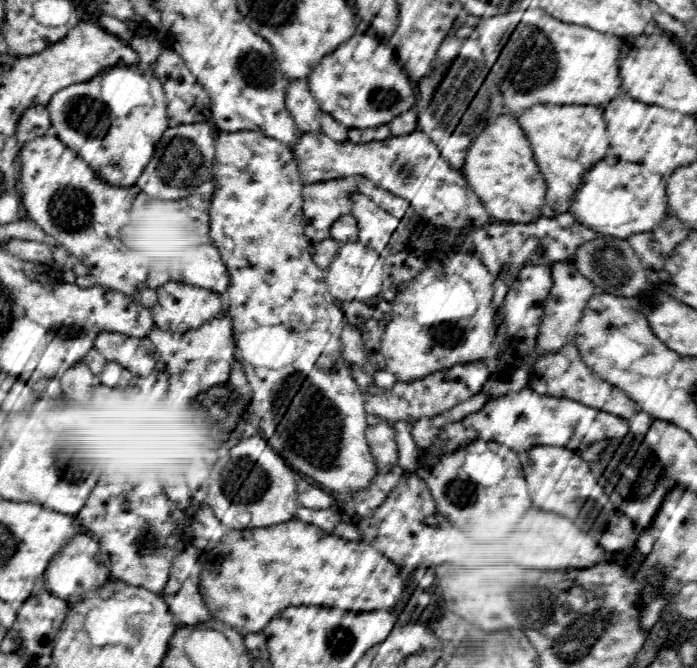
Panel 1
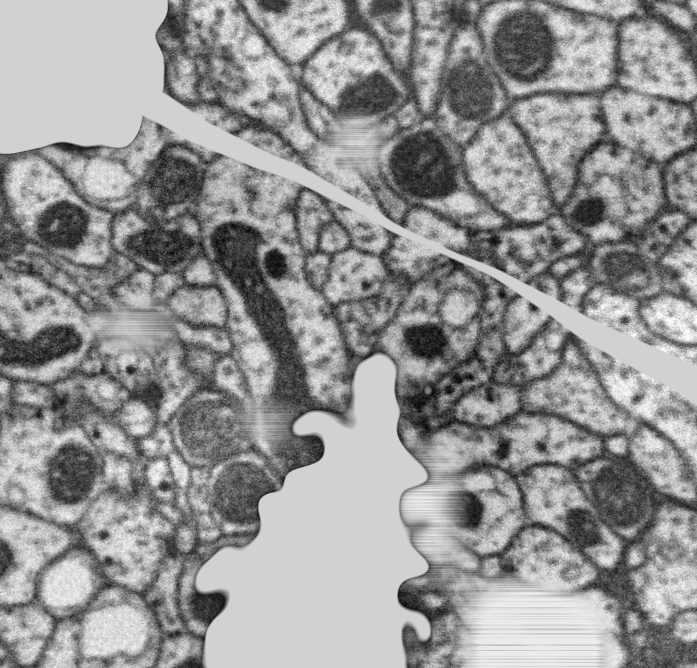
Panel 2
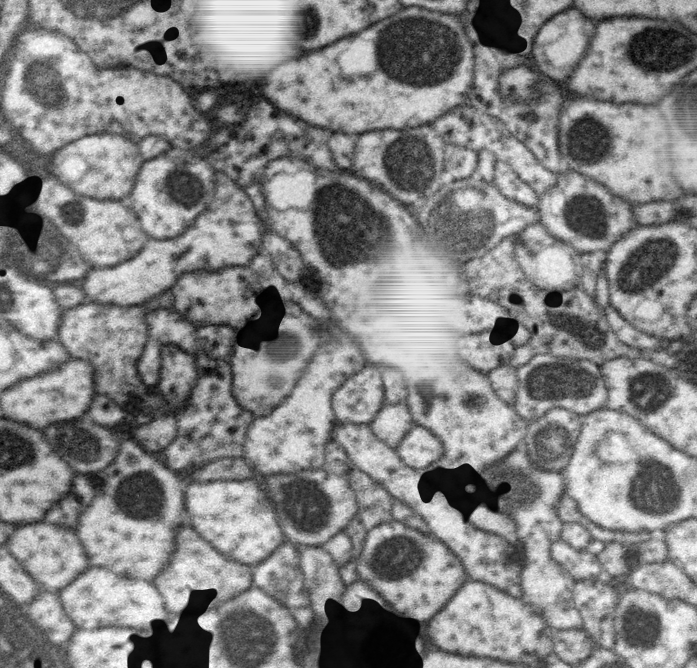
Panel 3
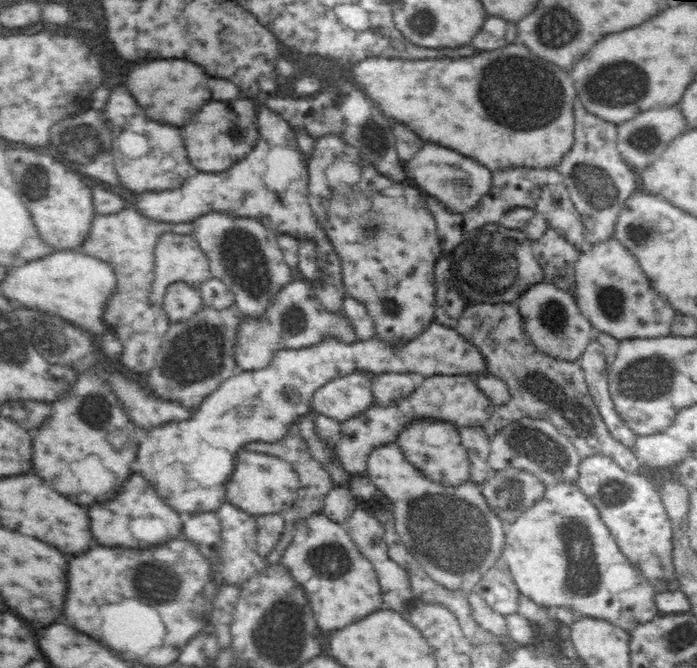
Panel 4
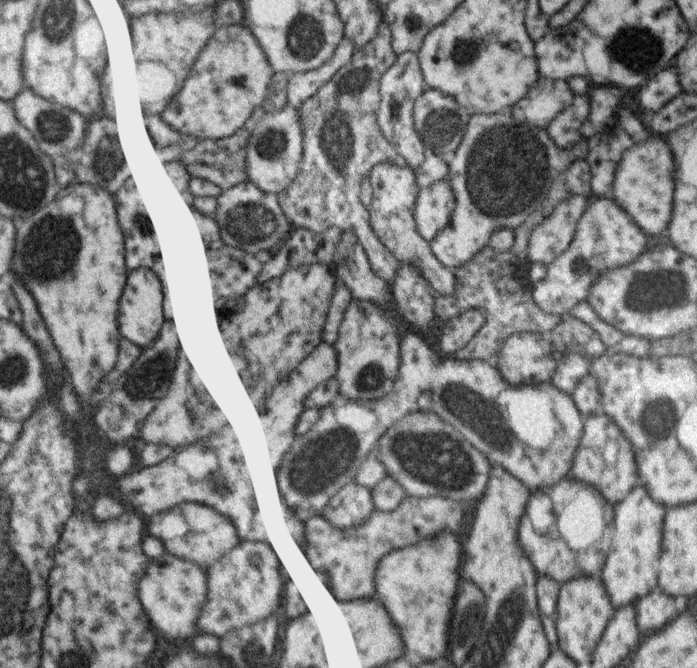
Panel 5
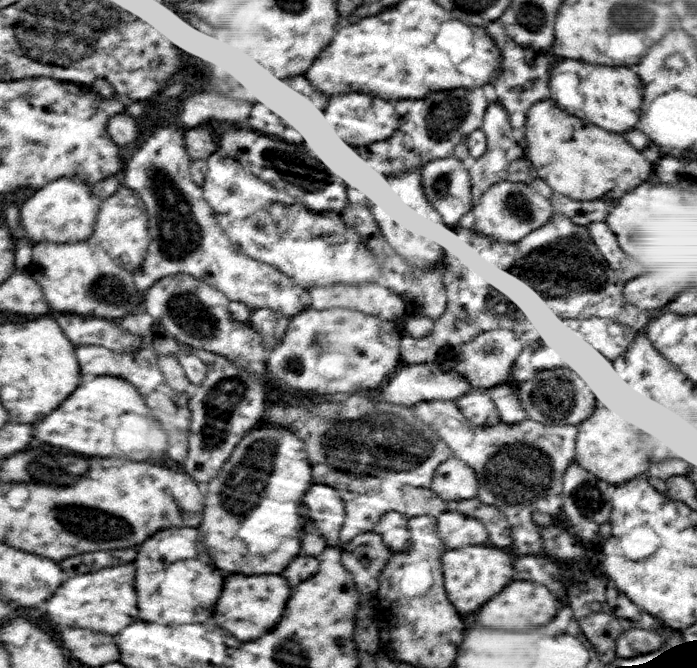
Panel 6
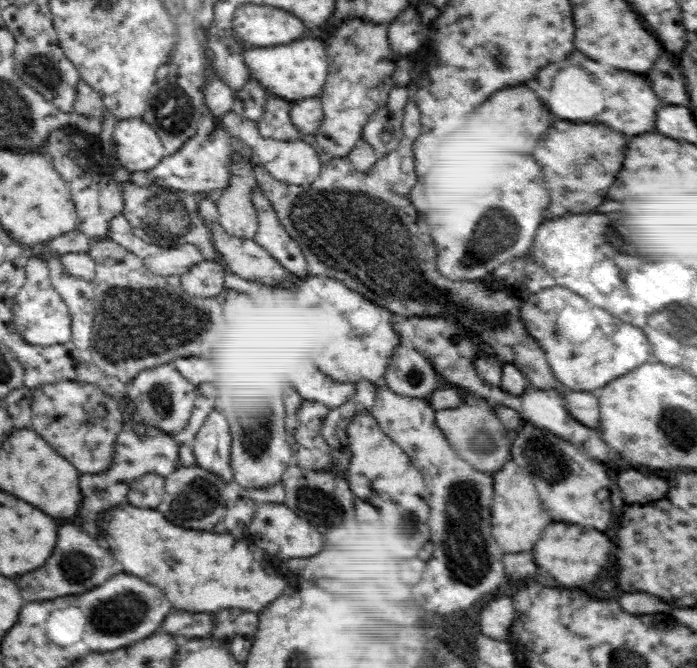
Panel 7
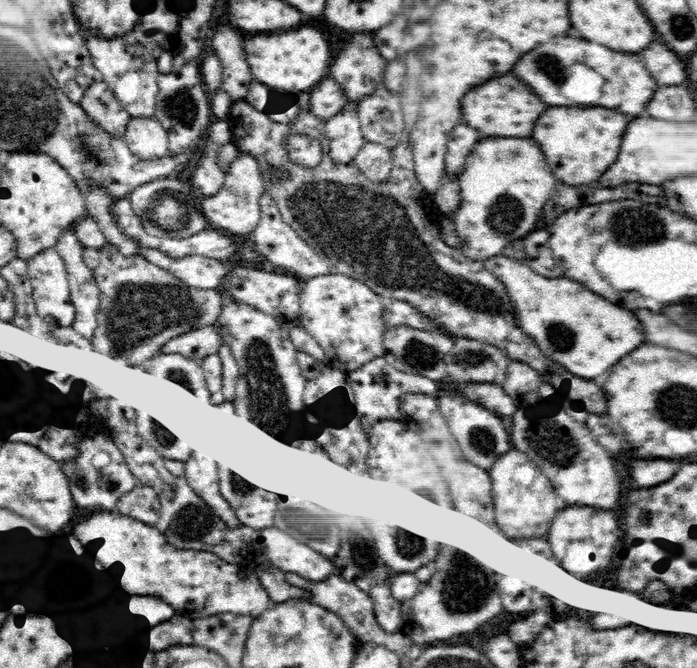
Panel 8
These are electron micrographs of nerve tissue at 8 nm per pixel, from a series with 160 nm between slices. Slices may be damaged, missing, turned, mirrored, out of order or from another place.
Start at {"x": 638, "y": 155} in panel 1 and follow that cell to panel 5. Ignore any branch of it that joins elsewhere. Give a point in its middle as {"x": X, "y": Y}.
{"x": 629, "y": 570}

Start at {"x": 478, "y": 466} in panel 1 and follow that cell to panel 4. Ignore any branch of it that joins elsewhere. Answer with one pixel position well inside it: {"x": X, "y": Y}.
{"x": 221, "y": 133}

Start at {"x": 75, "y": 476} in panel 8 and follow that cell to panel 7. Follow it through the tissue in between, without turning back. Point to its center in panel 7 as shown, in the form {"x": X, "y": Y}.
{"x": 132, "y": 457}

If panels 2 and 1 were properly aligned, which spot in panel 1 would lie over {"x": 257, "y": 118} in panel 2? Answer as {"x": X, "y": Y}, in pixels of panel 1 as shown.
{"x": 253, "y": 126}

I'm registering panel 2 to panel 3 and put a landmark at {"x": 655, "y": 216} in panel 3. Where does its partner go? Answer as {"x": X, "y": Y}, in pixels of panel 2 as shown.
{"x": 21, "y": 389}

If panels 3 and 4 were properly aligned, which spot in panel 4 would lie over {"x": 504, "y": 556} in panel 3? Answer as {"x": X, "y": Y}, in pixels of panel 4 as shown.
{"x": 419, "y": 595}

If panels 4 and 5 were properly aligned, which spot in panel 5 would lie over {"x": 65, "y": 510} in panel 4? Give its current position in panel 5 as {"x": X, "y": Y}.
{"x": 617, "y": 537}

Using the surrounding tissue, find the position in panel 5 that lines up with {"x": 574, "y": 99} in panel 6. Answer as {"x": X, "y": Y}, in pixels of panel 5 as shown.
{"x": 160, "y": 83}

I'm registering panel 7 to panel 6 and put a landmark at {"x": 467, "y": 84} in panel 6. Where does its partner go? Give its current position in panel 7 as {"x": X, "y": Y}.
{"x": 165, "y": 520}

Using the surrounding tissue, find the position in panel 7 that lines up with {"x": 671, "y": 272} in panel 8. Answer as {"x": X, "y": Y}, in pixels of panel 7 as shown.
{"x": 665, "y": 287}

